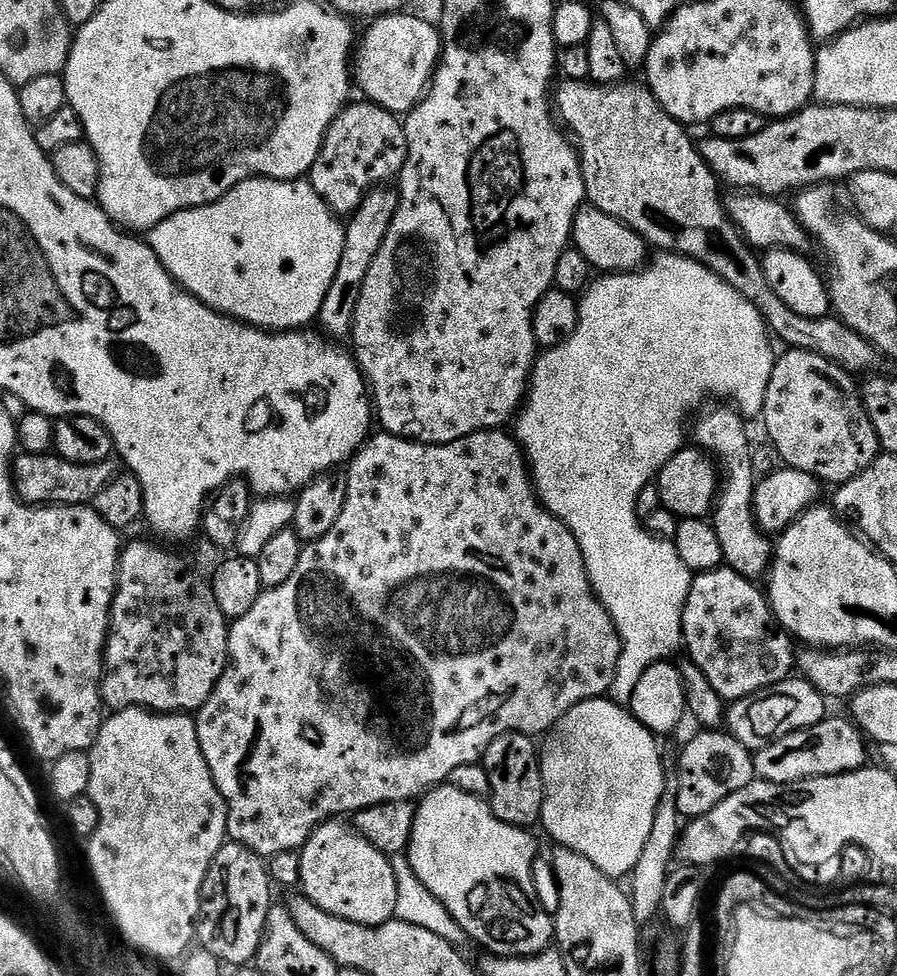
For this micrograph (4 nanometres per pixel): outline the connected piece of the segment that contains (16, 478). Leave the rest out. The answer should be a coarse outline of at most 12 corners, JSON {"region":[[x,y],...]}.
{"region":[[21,451],[16,495],[29,506],[78,508],[118,475],[112,460],[66,462]]}

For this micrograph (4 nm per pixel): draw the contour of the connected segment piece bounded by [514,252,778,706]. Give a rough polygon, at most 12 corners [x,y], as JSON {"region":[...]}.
{"region":[[691,256],[584,289],[514,435],[618,630],[677,655],[694,575],[642,486],[709,402],[764,411],[768,323]]}

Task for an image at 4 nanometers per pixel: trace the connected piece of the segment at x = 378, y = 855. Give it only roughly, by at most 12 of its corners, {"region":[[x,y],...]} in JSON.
{"region":[[344,822],[299,849],[303,895],[382,926],[398,906],[392,861]]}

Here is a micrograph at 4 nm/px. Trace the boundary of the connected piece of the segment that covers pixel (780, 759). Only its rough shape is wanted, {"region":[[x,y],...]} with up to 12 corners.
{"region":[[826,718],[755,753],[771,784],[869,763],[851,719]]}

